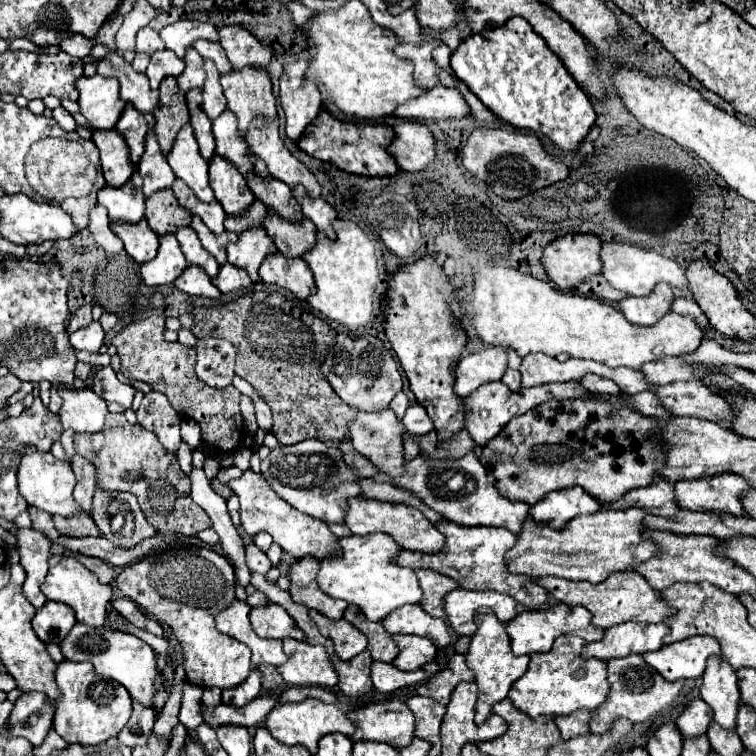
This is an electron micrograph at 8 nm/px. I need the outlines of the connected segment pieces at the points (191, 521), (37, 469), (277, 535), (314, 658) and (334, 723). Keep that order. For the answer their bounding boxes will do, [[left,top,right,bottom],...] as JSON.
[[74,414,212,536],[18,448,82,516],[228,470,340,560],[278,638,338,688],[266,698,356,754]]

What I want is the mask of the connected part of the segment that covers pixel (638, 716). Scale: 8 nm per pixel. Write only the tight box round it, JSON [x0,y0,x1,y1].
[590,654,684,734]

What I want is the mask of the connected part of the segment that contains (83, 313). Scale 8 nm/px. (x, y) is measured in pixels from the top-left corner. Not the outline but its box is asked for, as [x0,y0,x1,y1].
[68,304,92,334]

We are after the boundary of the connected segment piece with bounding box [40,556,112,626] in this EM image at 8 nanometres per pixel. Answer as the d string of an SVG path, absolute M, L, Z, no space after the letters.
M66 556L62 558L62 562L58 562L56 566L52 566L48 570L48 576L44 580L44 584L40 586L44 596L52 602L62 602L66 606L70 606L76 614L76 620L88 626L104 626L104 616L106 616L106 604L112 598L112 588L104 586L98 582L98 578L94 576L94 572L90 572L88 568L84 568L76 556Z

